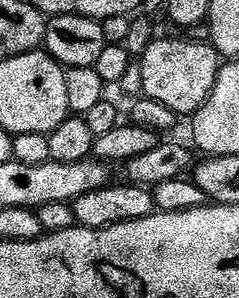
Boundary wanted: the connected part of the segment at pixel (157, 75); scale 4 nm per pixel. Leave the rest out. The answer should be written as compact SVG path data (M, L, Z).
M184 38L157 40L147 45L141 56L141 88L145 91L142 93L155 102L163 102L178 117L189 118L205 105L211 90L215 90L222 67L223 57L212 43L200 44Z

